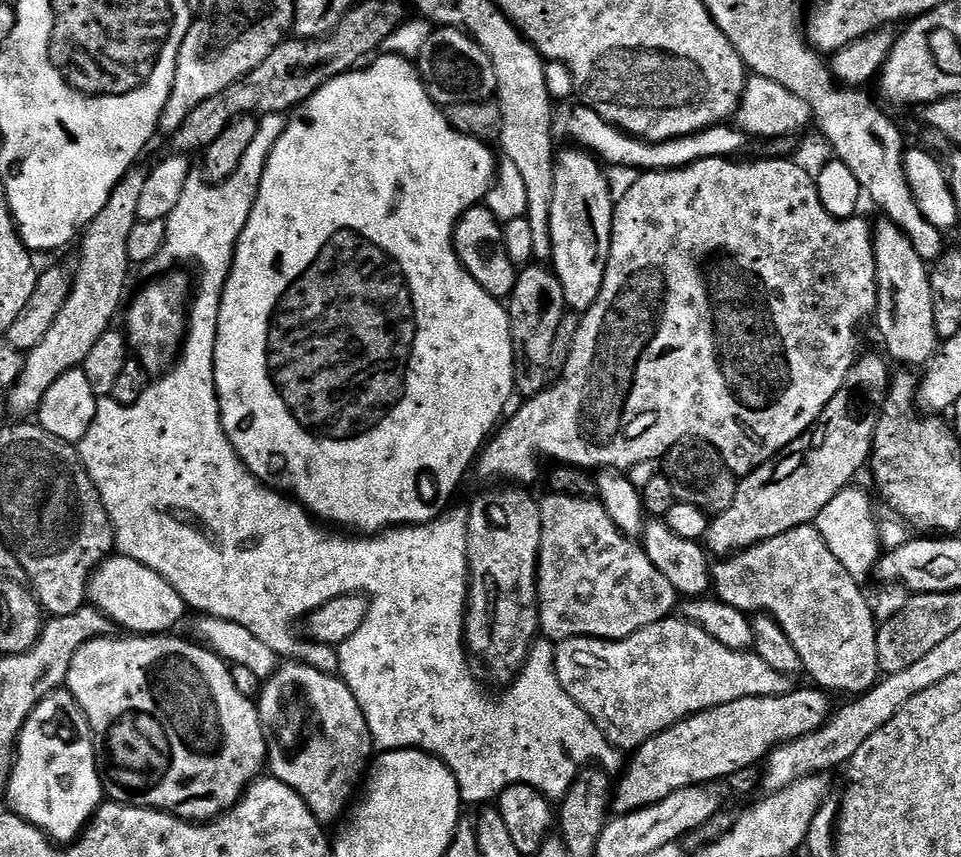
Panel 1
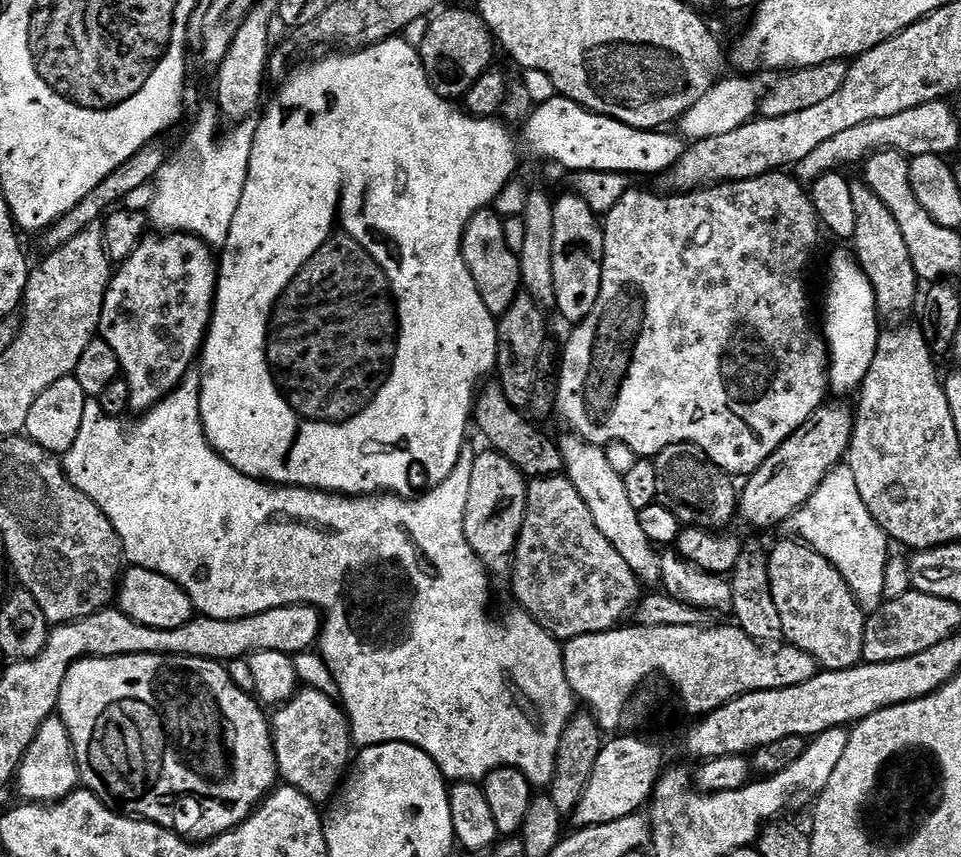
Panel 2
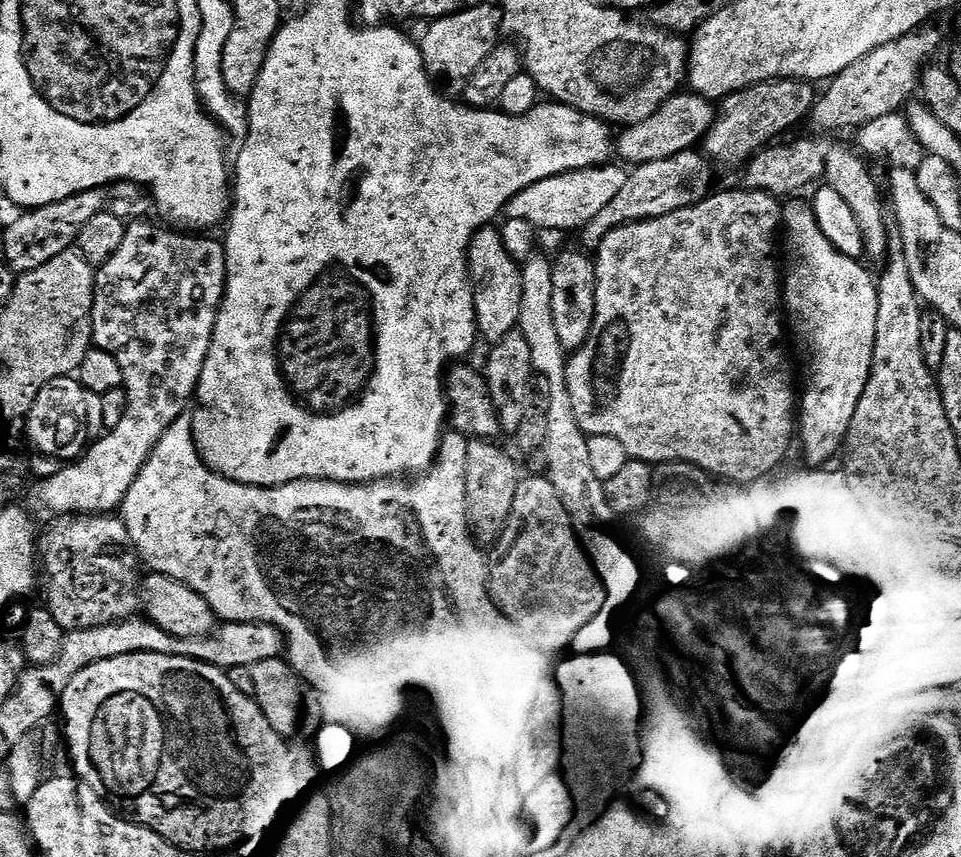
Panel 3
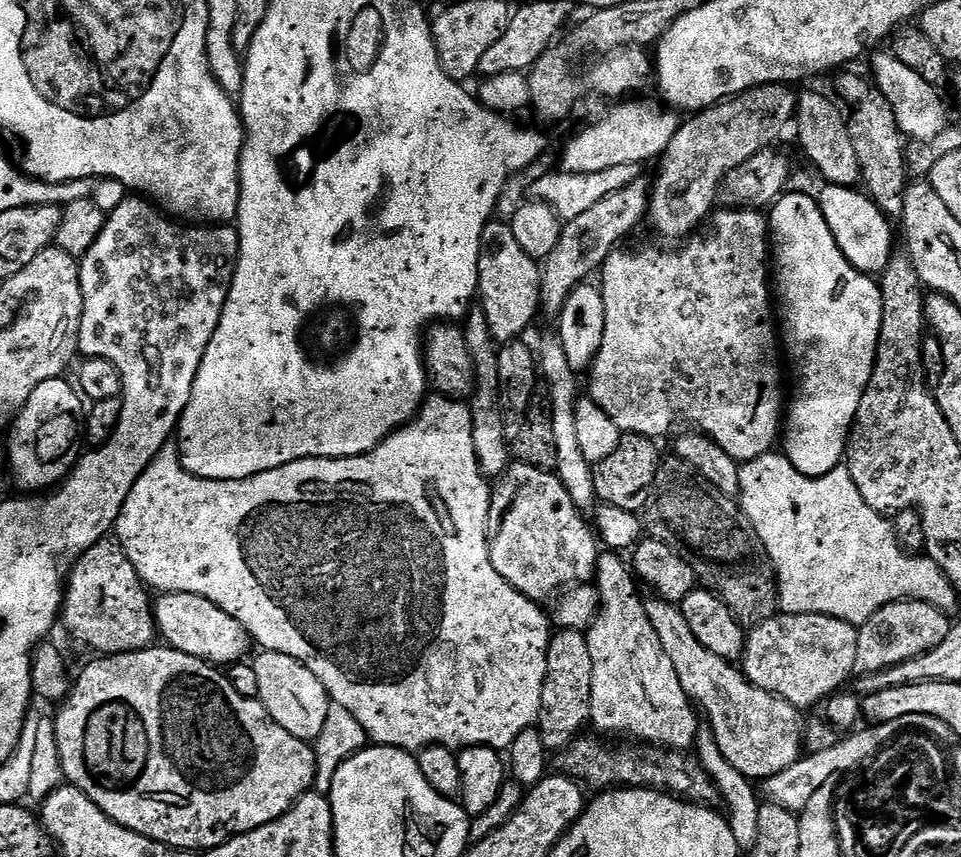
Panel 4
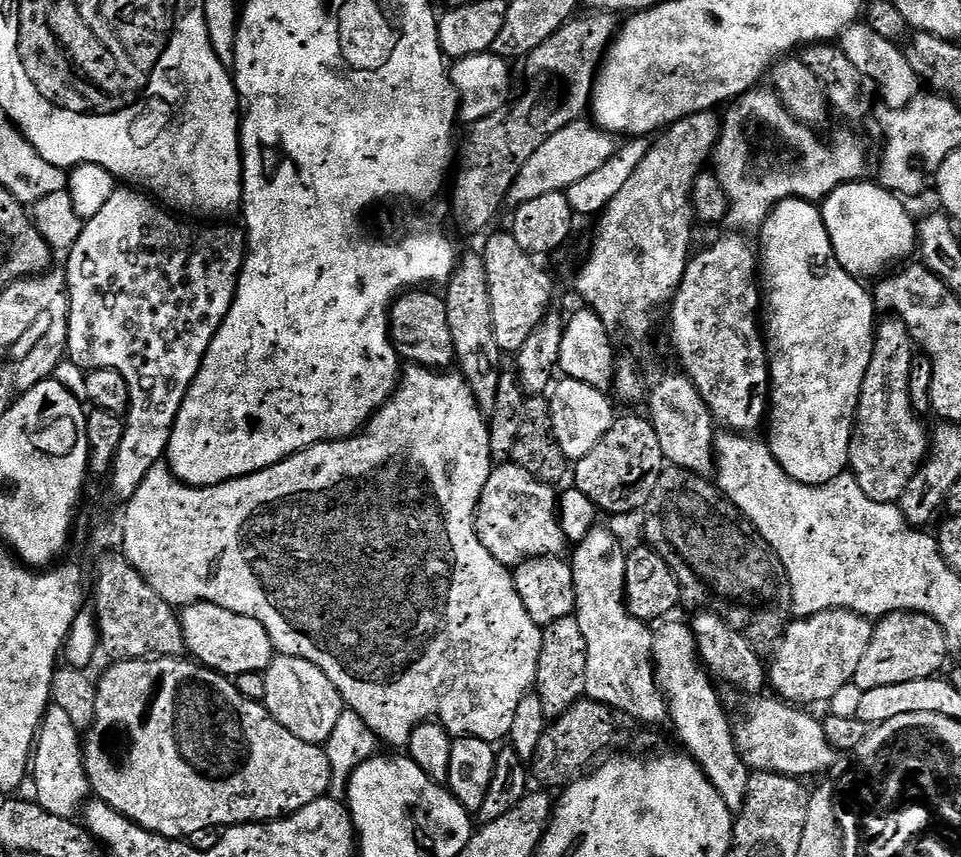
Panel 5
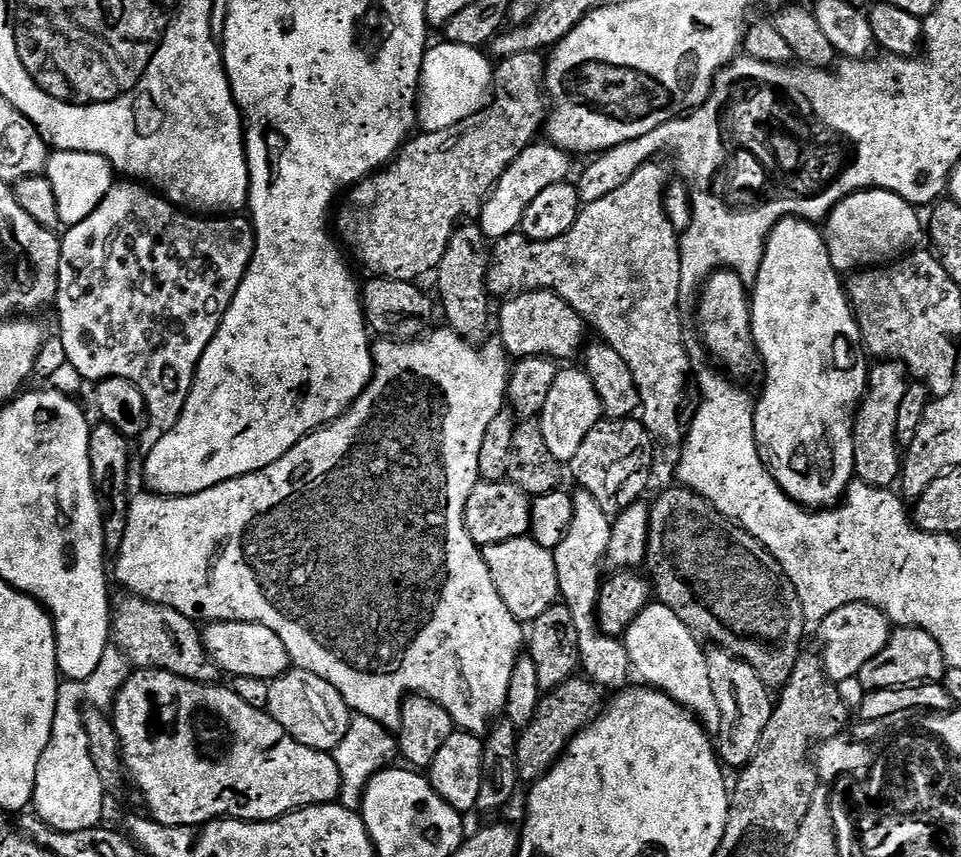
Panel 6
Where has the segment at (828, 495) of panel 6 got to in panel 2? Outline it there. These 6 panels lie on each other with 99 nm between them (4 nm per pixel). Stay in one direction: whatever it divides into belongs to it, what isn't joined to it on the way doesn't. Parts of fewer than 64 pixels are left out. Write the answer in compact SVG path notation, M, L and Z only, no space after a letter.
M840 252L828 264L822 335L828 342L828 383L833 393L848 396L863 384L880 341L882 317L876 310L874 286L851 255Z

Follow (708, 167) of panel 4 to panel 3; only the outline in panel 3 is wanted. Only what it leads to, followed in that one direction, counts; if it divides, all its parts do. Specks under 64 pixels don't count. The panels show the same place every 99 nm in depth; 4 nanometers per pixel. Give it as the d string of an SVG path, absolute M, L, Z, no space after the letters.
M764 80L761 84L752 84L749 88L743 88L723 97L724 112L722 108L706 135L706 143L708 142L709 148L707 151L713 157L721 156L728 164L741 163L740 165L743 165L765 146L771 145L777 139L775 136L790 131L803 116L805 119L811 113L812 106L818 99L817 89L812 88L815 87L806 80Z

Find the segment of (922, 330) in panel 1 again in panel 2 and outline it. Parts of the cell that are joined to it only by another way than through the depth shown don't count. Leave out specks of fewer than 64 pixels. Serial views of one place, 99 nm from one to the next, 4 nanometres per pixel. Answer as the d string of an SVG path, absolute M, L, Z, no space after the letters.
M856 178L850 183L850 198L854 198L854 234L851 247L856 247L854 259L870 278L870 286L874 286L876 310L888 322L900 322L903 316L913 315L918 304L916 284L918 277L914 270L914 262L910 262L910 250L906 246L906 238L902 238L902 229L890 214L886 202L870 190L863 179Z

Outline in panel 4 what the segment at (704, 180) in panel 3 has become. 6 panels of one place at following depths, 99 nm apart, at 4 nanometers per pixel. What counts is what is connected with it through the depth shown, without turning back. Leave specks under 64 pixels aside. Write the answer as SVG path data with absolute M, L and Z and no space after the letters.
M634 178L624 188L597 202L593 208L578 214L578 218L567 221L560 229L558 246L543 257L540 269L540 309L552 318L559 317L566 298L579 284L585 283L591 274L599 273L606 258L621 243L620 236L636 228L648 212L650 199L649 181Z

